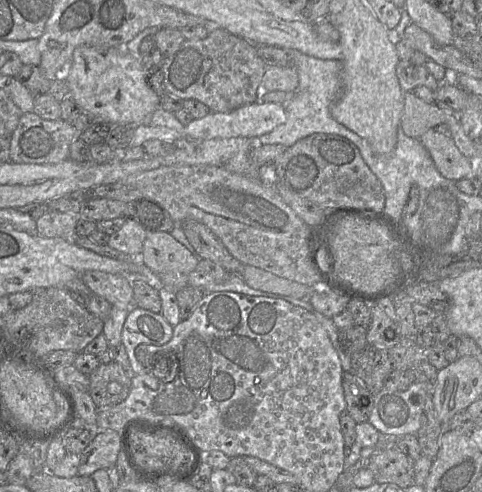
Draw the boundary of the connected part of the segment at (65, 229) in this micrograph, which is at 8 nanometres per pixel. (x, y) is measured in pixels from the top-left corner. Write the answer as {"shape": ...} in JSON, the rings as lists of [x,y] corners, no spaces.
{"shape":[[[48,211],[43,214],[37,223],[37,234],[46,238],[62,238],[64,240],[76,241],[76,224],[79,213],[61,213]]]}

